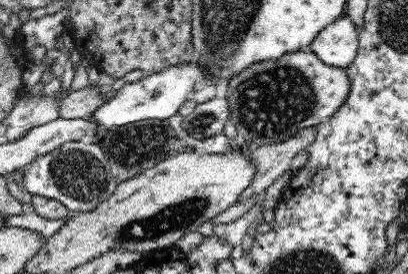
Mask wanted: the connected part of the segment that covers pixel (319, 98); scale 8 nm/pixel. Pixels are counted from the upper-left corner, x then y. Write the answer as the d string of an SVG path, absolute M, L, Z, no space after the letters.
M295 52L275 62L255 64L253 68L235 76L229 84L228 103L231 109L230 123L236 126L238 137L257 146L292 139L300 130L317 127L333 118L343 108L353 85L349 81L347 68L324 64L313 52Z

